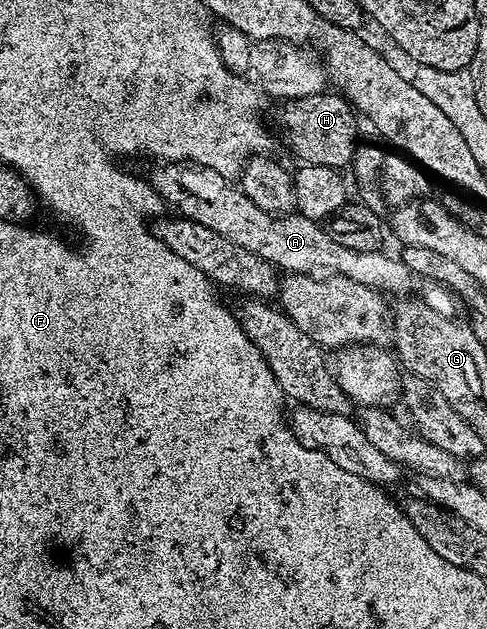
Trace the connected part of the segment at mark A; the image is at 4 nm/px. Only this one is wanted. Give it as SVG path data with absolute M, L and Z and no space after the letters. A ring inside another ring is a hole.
M168 162L155 166L158 167L155 168L154 175L149 175L148 181L163 203L174 209L171 211L177 212L181 217L192 220L196 224L204 224L204 228L212 228L212 232L220 232L220 236L232 240L232 244L240 244L240 248L260 256L279 271L282 269L282 272L310 274L317 271L314 269L319 266L322 269L319 271L342 274L346 278L351 278L353 282L358 282L362 286L370 286L371 289L379 292L391 290L394 294L402 294L398 296L409 295L406 293L413 288L414 282L416 283L409 268L397 257L389 258L388 255L382 254L383 252L361 254L344 248L336 244L336 240L332 240L332 236L326 233L319 223L312 221L311 218L305 218L303 214L287 212L281 216L275 216L264 212L264 208L256 208L256 204L252 204L252 200L248 200L248 196L243 194L235 183L233 186L225 178L227 175L223 171L213 170L210 166L195 166L184 162Z

